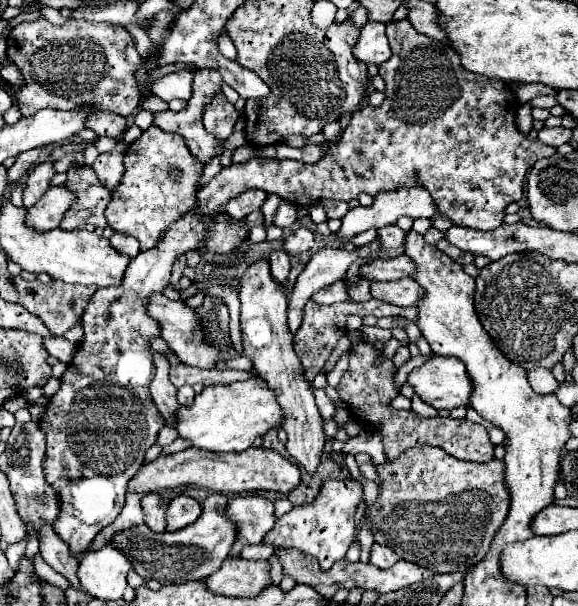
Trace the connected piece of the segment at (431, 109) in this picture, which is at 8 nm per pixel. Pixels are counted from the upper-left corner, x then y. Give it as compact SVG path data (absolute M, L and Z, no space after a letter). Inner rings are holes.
M408 20L388 22L386 36L390 40L392 56L388 62L380 66L380 76L386 82L386 98L380 106L364 106L358 108L350 124L338 142L330 144L316 164L306 164L300 160L262 160L254 158L242 164L232 164L216 174L204 188L198 190L196 206L192 212L186 212L182 220L176 220L168 232L164 232L164 240L156 244L156 248L140 252L128 266L124 282L116 288L98 288L84 308L82 326L84 340L76 350L68 370L60 378L58 392L50 398L44 416L40 418L40 428L46 434L46 460L44 460L44 478L52 482L54 490L60 496L60 516L54 520L54 532L68 544L74 558L80 558L84 550L92 544L94 536L112 524L118 514L102 514L102 506L82 506L74 498L74 492L84 480L100 486L102 478L110 478L114 492L112 498L126 494L126 486L130 478L144 464L146 450L156 442L158 430L166 424L160 416L156 404L150 398L150 382L154 376L154 360L150 350L150 340L160 336L160 326L152 316L148 316L148 302L152 294L162 294L170 282L172 264L176 256L182 256L190 250L198 250L204 246L208 232L214 226L214 218L224 214L228 200L236 198L246 190L264 190L270 194L278 194L282 200L294 206L314 206L320 200L338 200L350 202L356 200L362 192L372 198L380 192L398 190L402 186L420 184L426 188L442 216L446 216L452 224L478 228L478 230L494 230L502 224L506 216L506 206L518 202L522 198L522 186L526 172L546 156L552 156L556 150L538 140L528 140L528 134L522 134L516 128L516 110L518 100L514 92L500 80L490 80L480 74L470 74L462 68L460 56L450 48L450 44L432 40L412 28ZM102 472L126 472L124 486L120 488L110 474Z

